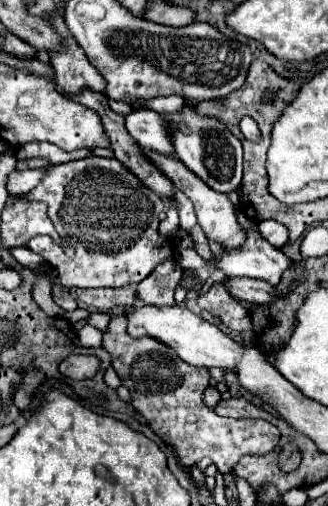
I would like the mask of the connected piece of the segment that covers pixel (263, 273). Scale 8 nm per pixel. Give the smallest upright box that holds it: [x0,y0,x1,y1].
[217,229,293,285]

